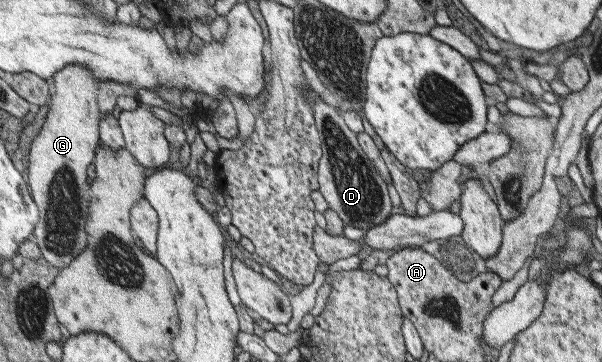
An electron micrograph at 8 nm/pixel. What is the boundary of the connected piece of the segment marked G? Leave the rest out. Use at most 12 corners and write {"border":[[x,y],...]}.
{"border":[[66,65],[32,143],[39,249],[60,271],[89,244],[99,145],[92,70]]}

